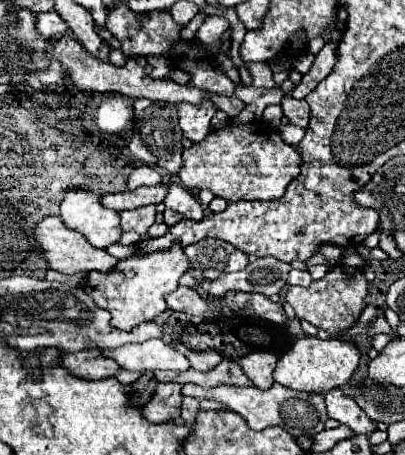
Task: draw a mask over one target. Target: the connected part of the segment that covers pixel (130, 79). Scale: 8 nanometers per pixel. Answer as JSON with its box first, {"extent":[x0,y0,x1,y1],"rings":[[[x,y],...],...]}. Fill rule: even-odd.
{"extent":[45,36,243,118],"rings":[[[61,36],[57,40],[51,42],[51,50],[45,52],[45,56],[51,62],[59,62],[63,66],[65,78],[71,82],[71,86],[75,86],[77,90],[87,90],[87,92],[119,92],[127,98],[149,98],[149,100],[165,100],[165,102],[189,102],[189,104],[201,104],[205,96],[211,96],[211,102],[223,110],[229,118],[237,116],[243,110],[243,102],[239,102],[237,96],[221,96],[221,94],[207,94],[205,90],[193,88],[193,86],[181,86],[169,78],[163,80],[155,80],[151,76],[147,76],[143,72],[143,58],[127,58],[125,66],[113,66],[111,62],[103,62],[95,56],[91,56],[77,40],[69,38],[69,36]]]}

